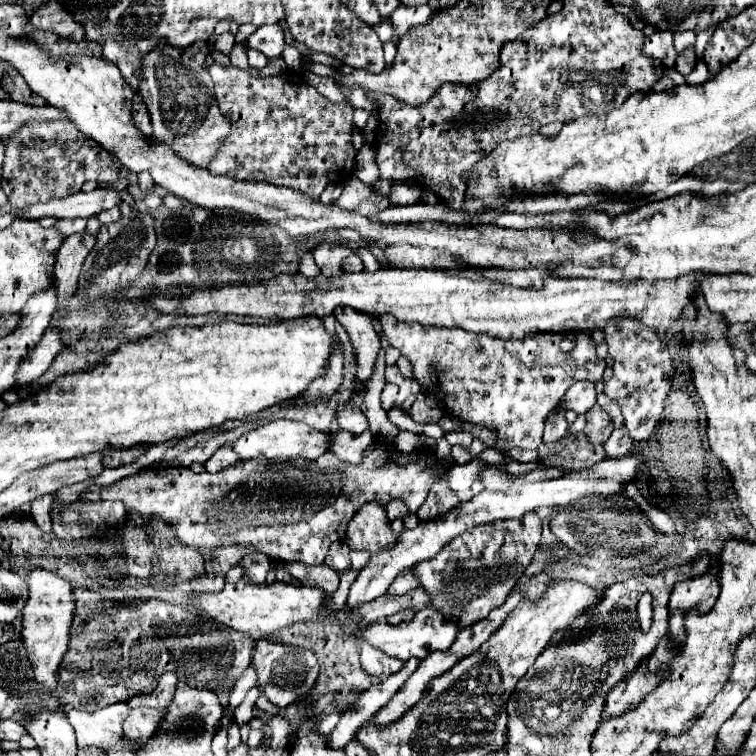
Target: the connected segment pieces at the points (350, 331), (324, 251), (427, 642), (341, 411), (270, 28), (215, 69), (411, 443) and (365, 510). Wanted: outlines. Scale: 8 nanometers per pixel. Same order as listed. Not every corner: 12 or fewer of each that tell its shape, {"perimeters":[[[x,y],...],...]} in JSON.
{"perimeters":[[[339,307],[357,361],[355,393],[373,375],[381,343],[371,317]],[[322,243],[312,250],[323,275],[343,273],[341,261],[352,249]],[[423,607],[407,623],[371,623],[355,637],[391,657],[445,651],[457,627]],[[351,399],[337,405],[341,431],[361,435],[369,427]],[[279,23],[259,27],[245,45],[277,59],[283,49]],[[213,63],[231,137],[209,171],[319,199],[355,167],[353,107],[299,73]],[[403,431],[393,441],[394,448],[413,453],[423,447],[417,433]],[[365,503],[349,521],[350,549],[395,545],[385,505]]]}

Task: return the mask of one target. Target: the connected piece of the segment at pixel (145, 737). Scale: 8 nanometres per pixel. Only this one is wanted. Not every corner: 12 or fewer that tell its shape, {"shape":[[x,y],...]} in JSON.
{"shape":[[127,709],[121,735],[143,745],[155,735],[165,709]]}

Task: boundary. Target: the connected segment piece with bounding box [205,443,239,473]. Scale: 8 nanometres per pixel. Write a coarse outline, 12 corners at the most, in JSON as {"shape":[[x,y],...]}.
{"shape":[[223,445],[205,463],[205,471],[217,473],[239,459],[231,445]]}

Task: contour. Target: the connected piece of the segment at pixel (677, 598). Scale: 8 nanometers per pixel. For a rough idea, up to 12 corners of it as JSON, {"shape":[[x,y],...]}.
{"shape":[[705,573],[675,583],[669,611],[699,607],[719,597],[719,577]]}

